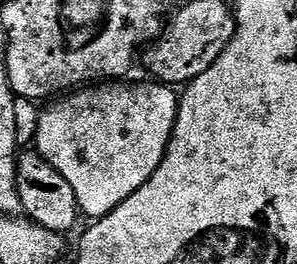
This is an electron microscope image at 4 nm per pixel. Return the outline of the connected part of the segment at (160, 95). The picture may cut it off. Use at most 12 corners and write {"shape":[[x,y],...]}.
{"shape":[[155,81],[73,90],[35,150],[89,220],[155,173],[180,100]]}

